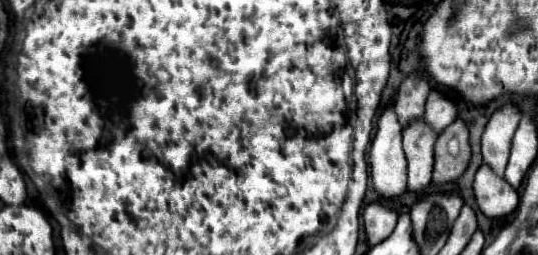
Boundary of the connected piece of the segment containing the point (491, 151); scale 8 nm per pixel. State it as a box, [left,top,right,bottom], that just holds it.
[482,104,520,176]

